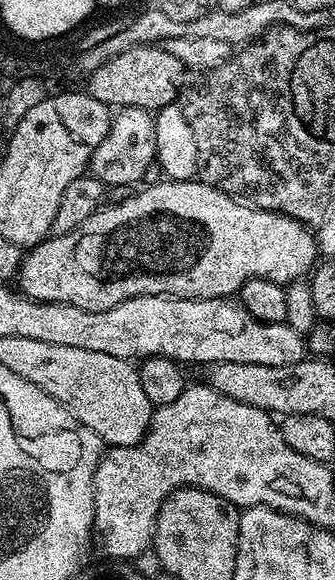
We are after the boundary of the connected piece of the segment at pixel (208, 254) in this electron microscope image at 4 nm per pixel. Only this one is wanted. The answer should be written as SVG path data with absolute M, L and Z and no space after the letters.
M163 179L156 185L149 185L141 188L141 193L136 193L133 197L128 197L125 201L120 201L117 205L105 204L96 210L86 223L82 223L74 231L70 231L61 237L49 236L47 241L41 245L31 246L23 254L20 262L18 274L19 292L25 297L35 301L53 301L54 303L66 303L78 307L82 311L106 311L110 307L118 307L118 303L126 303L126 299L135 297L149 297L158 295L159 297L222 297L231 298L239 294L240 289L248 282L250 277L261 277L270 279L274 283L287 286L290 281L299 281L305 275L313 272L318 261L318 242L315 232L309 226L295 221L292 217L287 217L285 213L275 213L269 209L258 209L255 205L245 203L243 200L231 197L229 193L218 191L214 187L207 185L205 181L170 181Z

